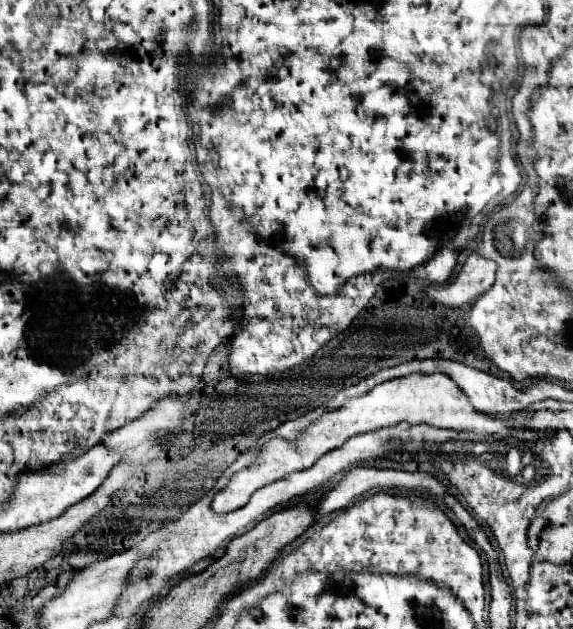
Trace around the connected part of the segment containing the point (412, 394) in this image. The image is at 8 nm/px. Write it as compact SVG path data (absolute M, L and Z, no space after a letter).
M435 373L435 375L409 375L409 377L385 381L373 387L369 393L349 399L343 407L321 415L317 421L313 421L303 431L299 431L295 439L287 441L281 437L273 437L267 443L263 443L261 459L249 469L235 473L229 485L215 495L211 507L217 513L231 513L235 509L241 509L257 489L277 479L283 479L285 475L293 471L309 469L319 457L341 447L347 439L369 433L369 431L377 431L383 427L393 427L401 421L407 421L411 425L427 423L427 425L443 427L443 429L473 431L475 435L483 435L483 437L493 435L493 415L475 411L467 395L459 389L459 385L451 377L443 373Z

